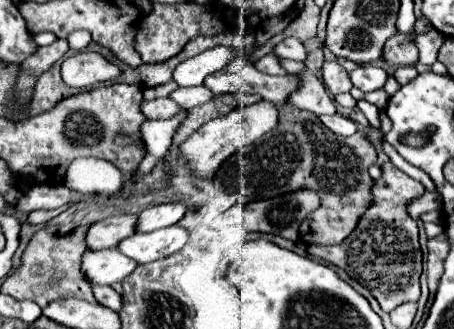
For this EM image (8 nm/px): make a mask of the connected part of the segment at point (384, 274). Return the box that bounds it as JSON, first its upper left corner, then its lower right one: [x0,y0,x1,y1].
[308,161,426,313]

